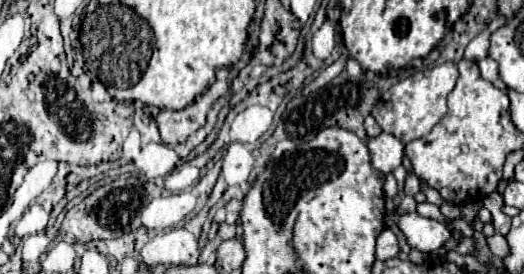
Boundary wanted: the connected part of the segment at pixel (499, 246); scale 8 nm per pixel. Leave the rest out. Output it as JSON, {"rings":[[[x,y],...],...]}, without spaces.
{"rings":[[[494,234],[494,236],[486,238],[486,242],[488,242],[488,246],[490,246],[490,250],[492,250],[492,254],[494,254],[496,258],[504,258],[504,256],[508,256],[508,242],[506,242],[504,236]]]}

